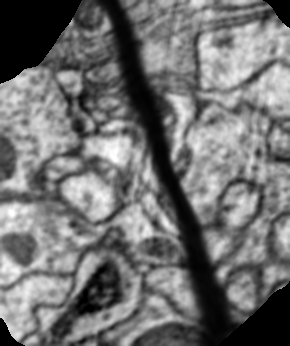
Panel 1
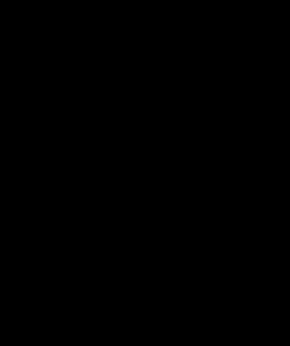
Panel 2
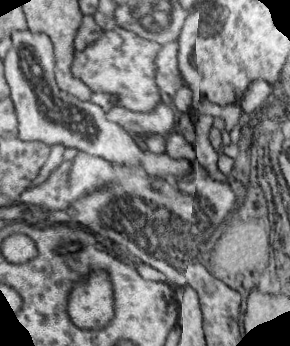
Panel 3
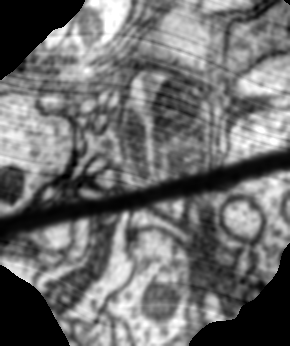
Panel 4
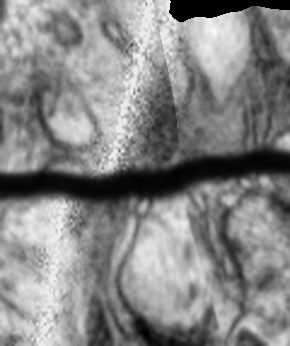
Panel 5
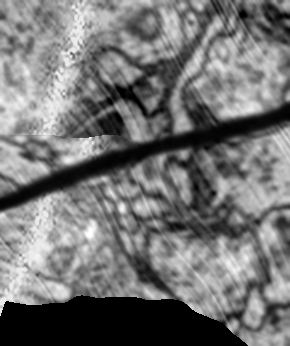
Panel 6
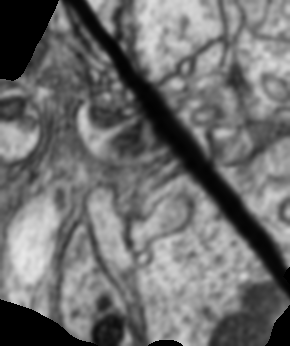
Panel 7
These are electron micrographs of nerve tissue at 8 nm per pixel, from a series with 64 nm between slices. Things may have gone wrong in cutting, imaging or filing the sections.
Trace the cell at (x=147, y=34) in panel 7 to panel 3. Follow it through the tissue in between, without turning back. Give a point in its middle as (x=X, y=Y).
(x=114, y=64)

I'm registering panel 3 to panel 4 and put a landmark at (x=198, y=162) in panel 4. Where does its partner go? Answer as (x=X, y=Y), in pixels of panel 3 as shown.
(x=145, y=246)

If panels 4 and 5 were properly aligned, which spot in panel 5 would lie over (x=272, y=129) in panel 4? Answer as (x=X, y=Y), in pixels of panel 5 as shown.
(x=100, y=52)

